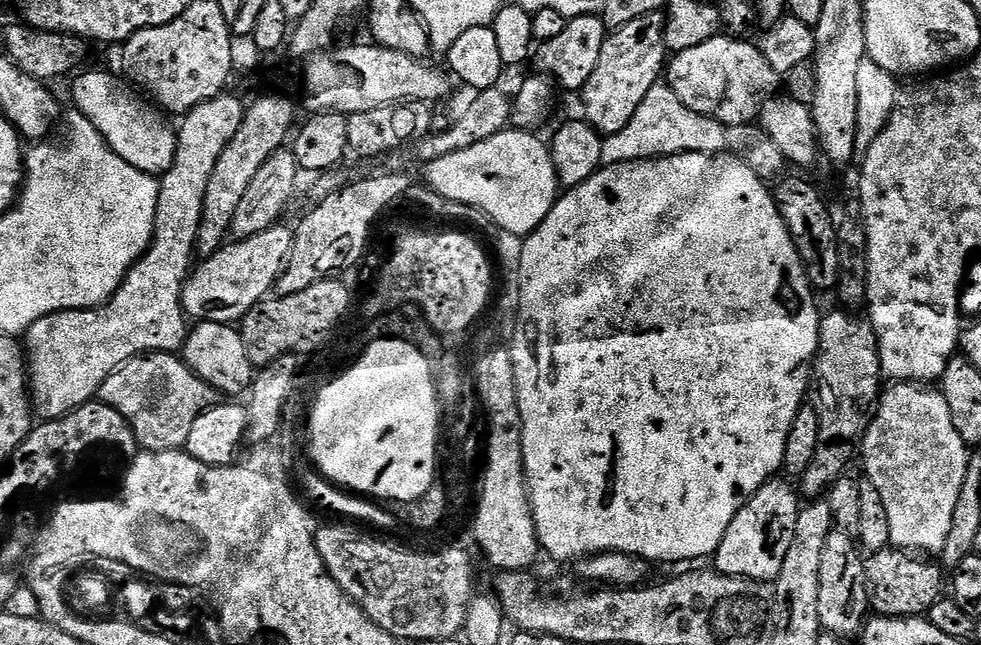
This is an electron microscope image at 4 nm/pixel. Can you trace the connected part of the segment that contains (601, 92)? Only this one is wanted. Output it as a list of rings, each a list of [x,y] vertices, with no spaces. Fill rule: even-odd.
[[[664,12],[634,18],[634,22],[622,26],[605,39],[602,55],[598,57],[598,66],[594,66],[590,82],[586,82],[582,89],[583,119],[603,137],[618,134],[618,130],[622,130],[622,126],[634,118],[634,110],[642,106],[642,98],[650,94],[665,68]]]

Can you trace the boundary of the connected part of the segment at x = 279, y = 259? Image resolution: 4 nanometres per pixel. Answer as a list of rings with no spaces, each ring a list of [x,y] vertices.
[[[277,226],[254,234],[254,238],[232,240],[213,256],[205,256],[193,267],[184,284],[184,311],[196,322],[218,322],[235,325],[243,320],[259,300],[275,289],[280,273],[292,254],[291,227]]]

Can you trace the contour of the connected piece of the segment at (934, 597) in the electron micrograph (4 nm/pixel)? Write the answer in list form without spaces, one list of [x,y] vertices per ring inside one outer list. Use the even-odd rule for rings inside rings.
[[[891,546],[871,553],[864,561],[869,609],[880,618],[920,618],[927,614],[942,599],[940,591],[946,588],[941,565],[928,560]]]

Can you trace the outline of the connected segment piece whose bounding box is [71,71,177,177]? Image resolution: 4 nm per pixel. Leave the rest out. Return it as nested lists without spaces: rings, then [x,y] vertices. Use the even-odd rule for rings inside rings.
[[[83,72],[71,81],[75,111],[81,112],[108,143],[110,150],[114,150],[118,158],[130,162],[130,166],[155,177],[168,172],[176,153],[177,129],[168,125],[168,120],[164,117],[167,115],[155,103],[145,99],[135,87],[125,83],[119,75],[116,77],[108,72]]]

